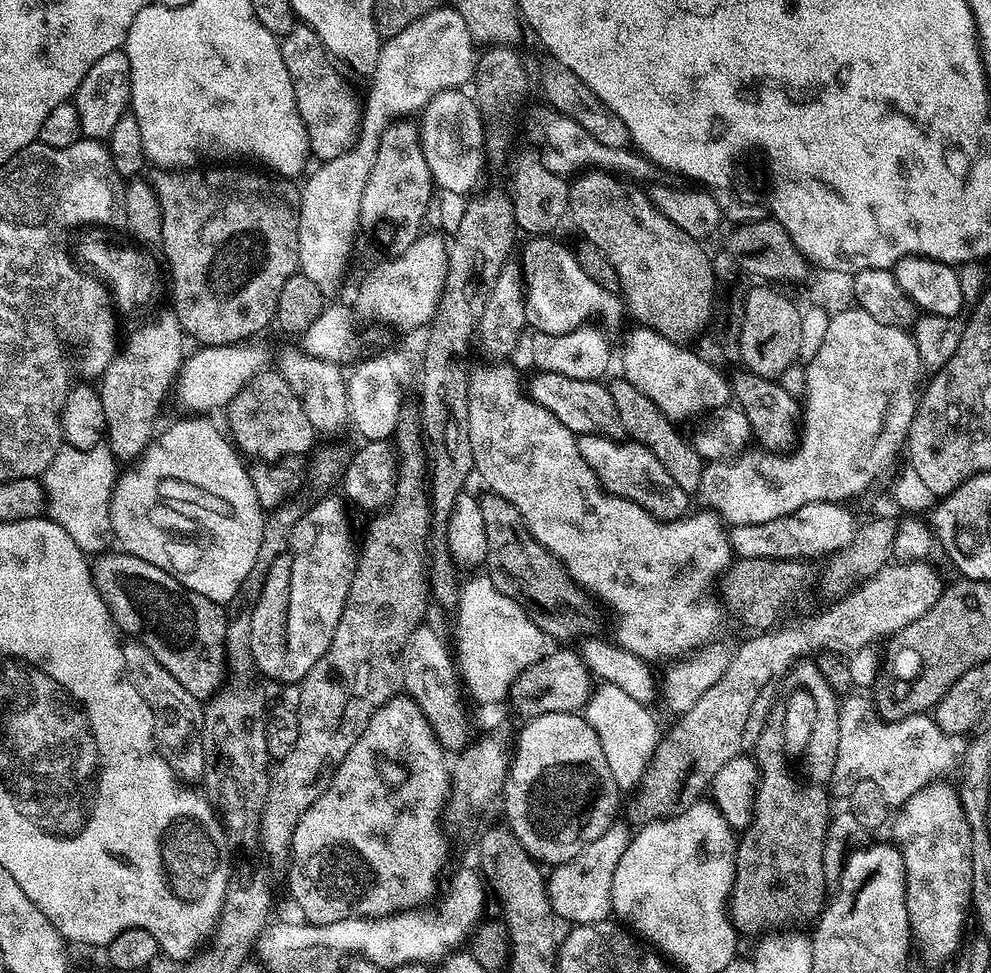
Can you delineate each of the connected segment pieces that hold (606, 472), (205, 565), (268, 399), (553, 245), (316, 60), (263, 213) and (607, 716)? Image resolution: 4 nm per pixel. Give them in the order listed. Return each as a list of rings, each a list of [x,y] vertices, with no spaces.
[[[581,436],[577,439],[578,454],[596,475],[596,481],[605,492],[621,496],[645,508],[657,520],[679,520],[689,509],[690,493],[682,490],[666,471],[666,466],[646,450],[646,446],[635,442],[611,440],[605,436]]]
[[[180,420],[159,436],[160,433],[148,441],[148,447],[135,463],[117,475],[112,487],[108,518],[115,543],[128,555],[166,570],[166,574],[202,594],[202,598],[226,606],[234,594],[238,594],[238,586],[242,586],[246,574],[254,567],[258,545],[262,542],[265,513],[258,502],[258,494],[254,494],[254,482],[250,482],[248,468],[233,441],[212,424]]]
[[[261,371],[244,384],[226,407],[228,420],[233,424],[230,436],[233,441],[239,442],[239,451],[245,457],[256,456],[257,461],[271,462],[285,458],[303,457],[303,452],[311,453],[314,448],[312,439],[318,436],[310,418],[302,410],[300,399],[280,382],[275,371]]]
[[[545,234],[529,239],[528,245],[524,248],[524,260],[522,259],[522,269],[524,276],[524,289],[527,292],[525,298],[525,314],[527,323],[534,326],[535,331],[545,332],[551,336],[561,336],[567,332],[573,332],[575,328],[585,327],[589,322],[595,322],[601,329],[616,328],[626,320],[626,308],[621,297],[610,290],[602,290],[582,266],[578,266],[575,251],[564,244],[559,244],[556,240],[551,240],[551,235]]]
[[[303,22],[297,23],[290,34],[280,40],[280,53],[282,62],[286,62],[286,74],[290,74],[294,86],[298,114],[306,126],[309,153],[323,162],[350,150],[359,134],[362,100],[344,81],[343,74],[336,72],[337,65],[324,51],[314,30]]]
[[[208,166],[205,172],[160,170],[150,180],[158,194],[158,206],[162,206],[162,253],[170,277],[170,292],[172,288],[170,308],[176,313],[185,337],[193,336],[200,346],[222,347],[251,341],[248,340],[251,336],[275,321],[278,294],[282,294],[286,278],[298,272],[301,189],[288,178],[259,176],[232,167],[236,166]]]
[[[601,683],[593,691],[582,715],[588,725],[598,734],[598,742],[602,742],[602,754],[606,754],[606,763],[610,766],[610,774],[614,774],[614,782],[620,787],[621,793],[641,787],[646,770],[652,761],[652,755],[660,742],[662,728],[656,725],[651,716],[649,705],[634,702],[630,694],[618,690],[618,686]]]

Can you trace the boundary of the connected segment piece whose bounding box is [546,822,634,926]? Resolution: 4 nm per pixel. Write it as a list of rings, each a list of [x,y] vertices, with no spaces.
[[[614,822],[601,836],[594,838],[572,855],[565,864],[555,865],[547,877],[548,897],[552,910],[561,921],[569,920],[569,925],[593,924],[609,919],[612,911],[612,887],[614,870],[626,854],[626,846],[632,841],[633,829],[621,822]]]

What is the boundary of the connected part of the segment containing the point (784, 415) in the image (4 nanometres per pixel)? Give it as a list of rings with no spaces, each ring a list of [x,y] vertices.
[[[747,370],[739,371],[730,376],[730,392],[735,403],[749,419],[755,443],[760,443],[757,445],[766,452],[787,454],[793,451],[802,431],[802,424],[798,419],[802,412],[801,401],[788,394],[775,379]]]

